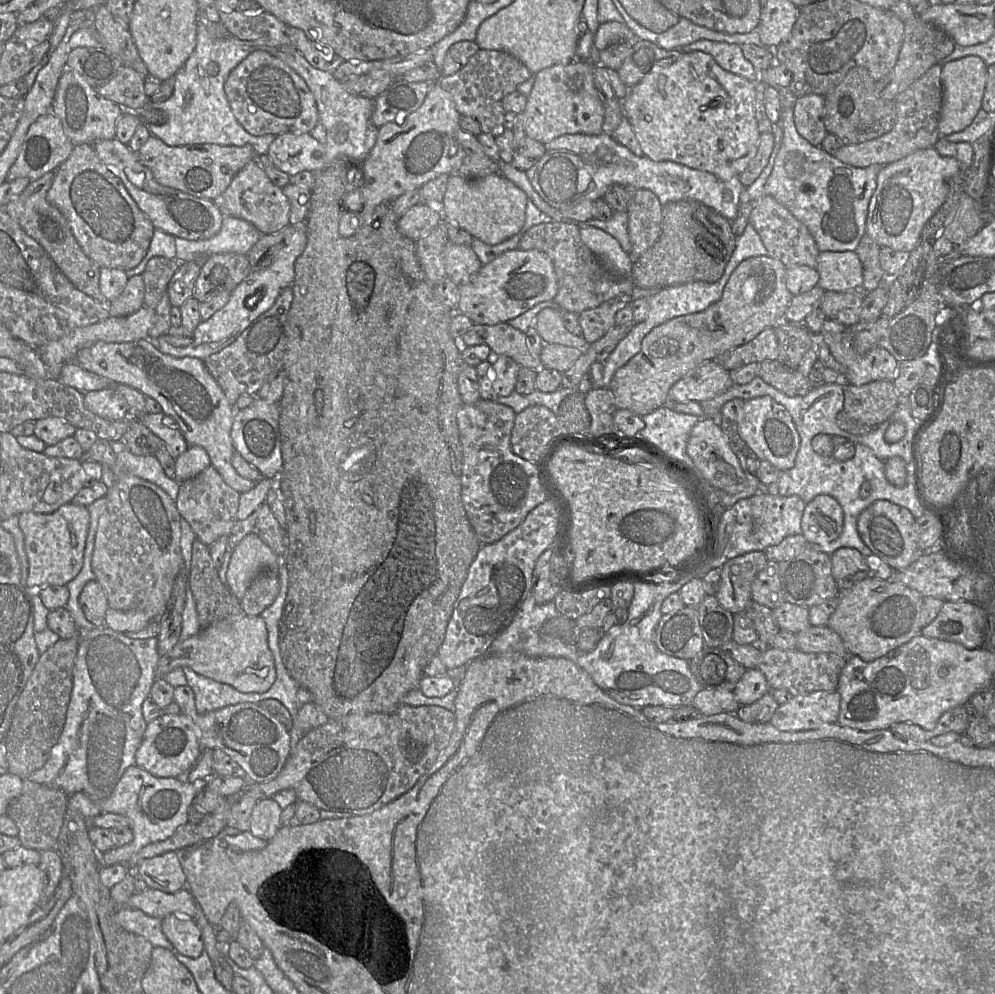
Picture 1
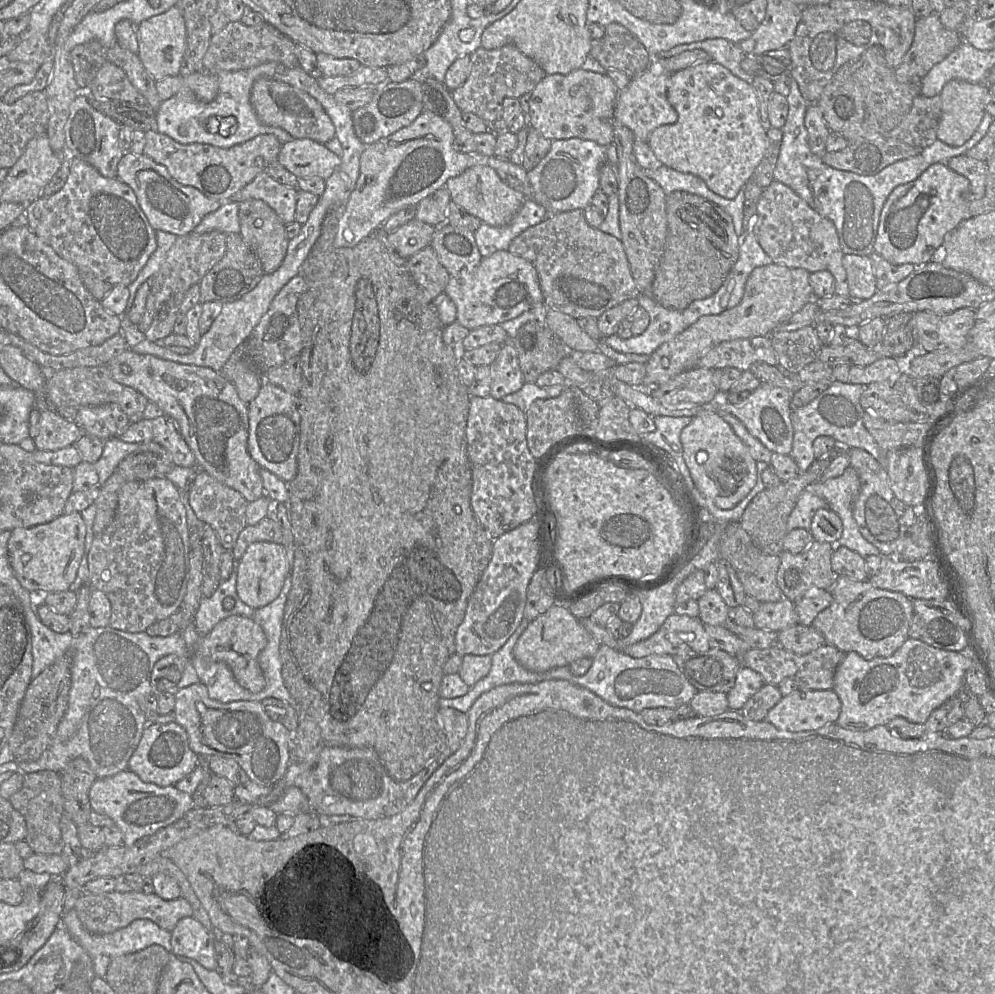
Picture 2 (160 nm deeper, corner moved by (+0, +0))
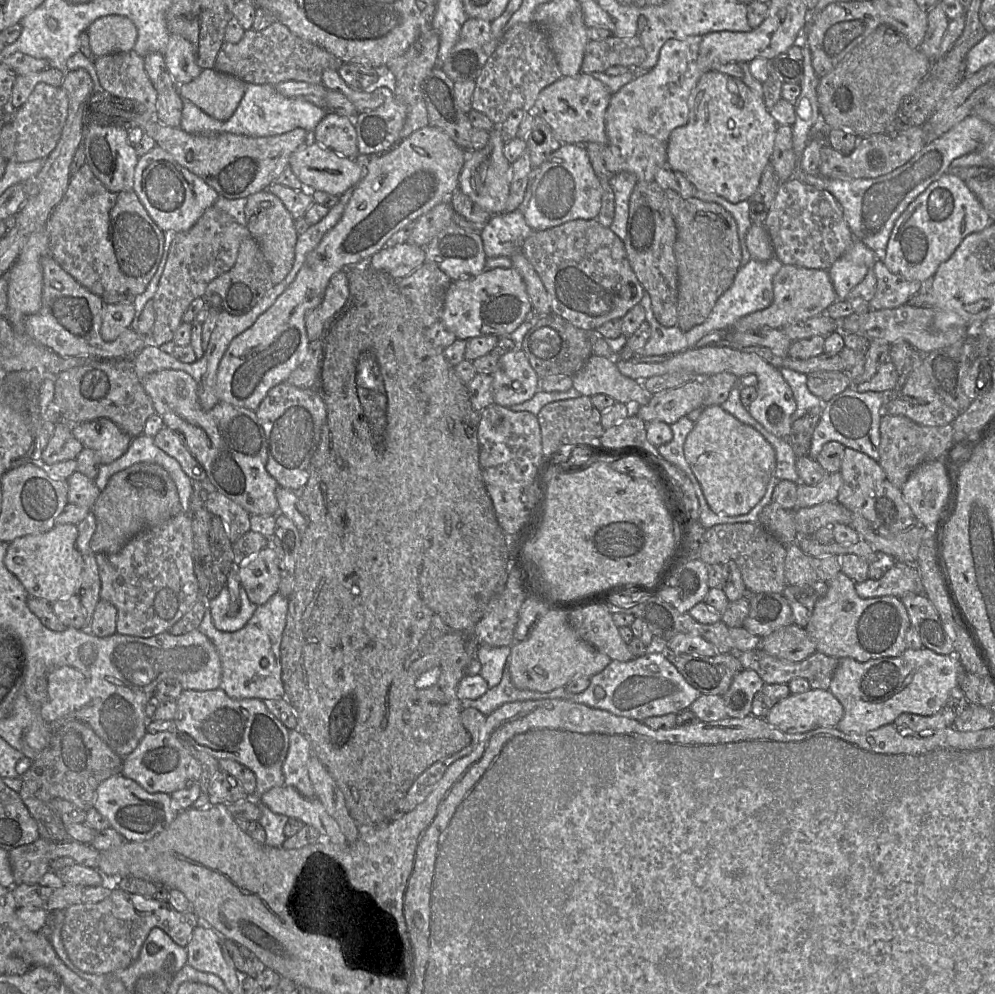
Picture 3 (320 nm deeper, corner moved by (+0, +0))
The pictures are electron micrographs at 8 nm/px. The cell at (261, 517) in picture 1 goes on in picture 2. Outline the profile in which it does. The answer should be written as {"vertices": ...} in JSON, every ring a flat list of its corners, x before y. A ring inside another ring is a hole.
{"vertices":[[268,515,257,524,247,525,239,534,231,553,235,560,240,560,247,547,254,542,268,541,282,543,282,529,275,517]]}

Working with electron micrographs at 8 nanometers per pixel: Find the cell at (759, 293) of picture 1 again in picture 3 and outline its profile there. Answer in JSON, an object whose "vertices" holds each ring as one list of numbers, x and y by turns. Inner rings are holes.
{"vertices":[[783,264,774,276,773,292,773,302,769,307,740,318,731,329,739,332,763,327,782,329,788,324,827,313,829,306,838,300,828,270,805,268,792,264]]}

